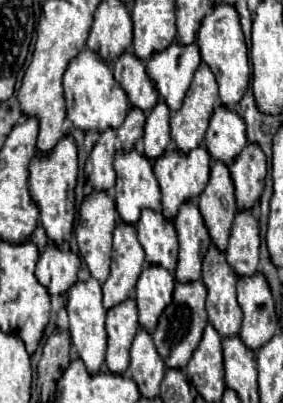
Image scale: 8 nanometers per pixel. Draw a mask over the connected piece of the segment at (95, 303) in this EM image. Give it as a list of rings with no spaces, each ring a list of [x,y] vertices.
[[[89,278],[85,282],[77,282],[71,286],[67,294],[67,314],[69,314],[69,334],[71,344],[77,352],[77,356],[83,360],[85,368],[95,374],[101,370],[105,362],[105,350],[107,350],[107,332],[105,332],[105,308],[101,304],[101,284],[95,278]]]

